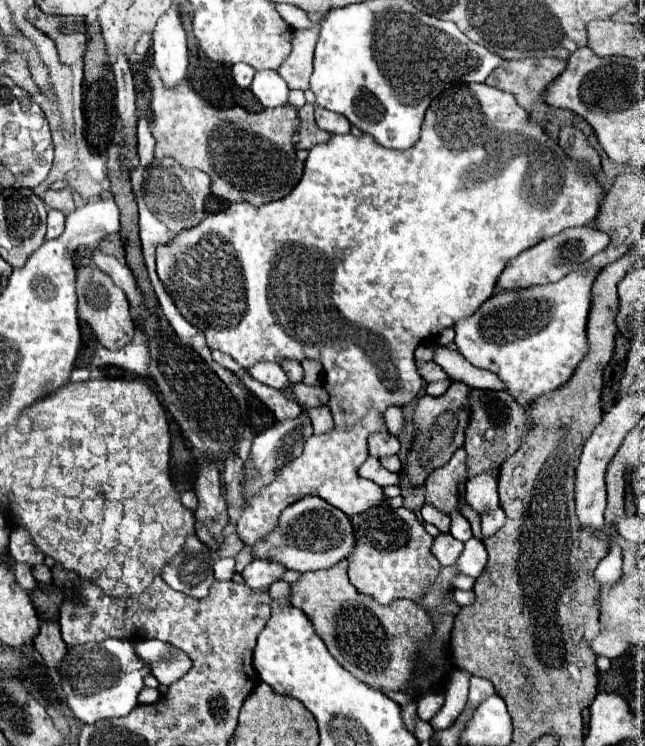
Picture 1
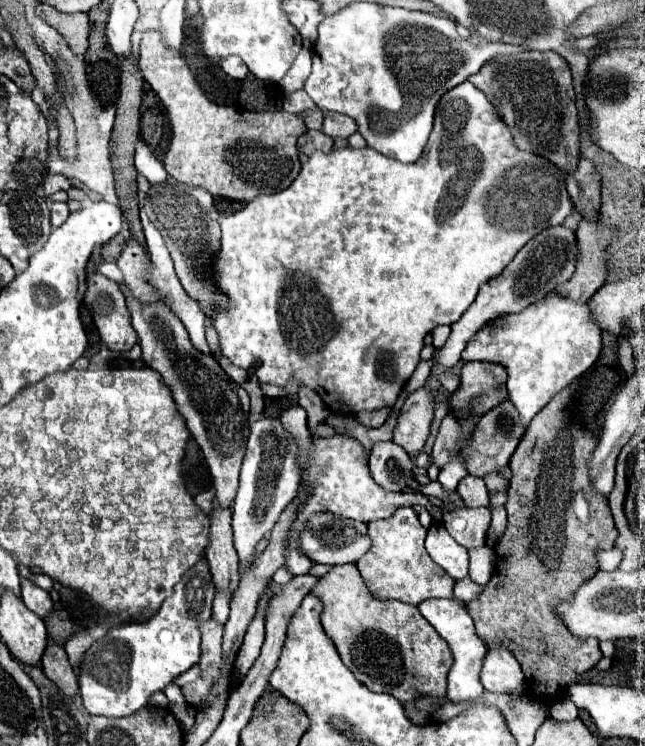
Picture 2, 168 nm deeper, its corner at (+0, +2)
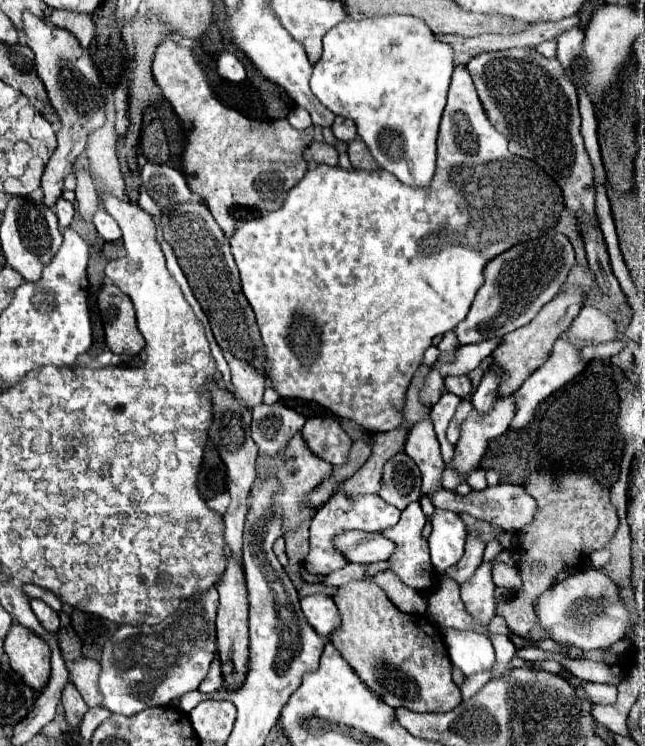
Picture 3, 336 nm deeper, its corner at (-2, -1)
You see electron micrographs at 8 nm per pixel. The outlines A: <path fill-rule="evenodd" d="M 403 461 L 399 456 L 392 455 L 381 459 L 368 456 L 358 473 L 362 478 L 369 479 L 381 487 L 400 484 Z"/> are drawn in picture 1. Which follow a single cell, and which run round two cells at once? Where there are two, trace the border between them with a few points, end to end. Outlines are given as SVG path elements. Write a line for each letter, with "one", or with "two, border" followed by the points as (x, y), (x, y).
A: two, border (380, 459), (379, 462), (385, 468), (400, 473)

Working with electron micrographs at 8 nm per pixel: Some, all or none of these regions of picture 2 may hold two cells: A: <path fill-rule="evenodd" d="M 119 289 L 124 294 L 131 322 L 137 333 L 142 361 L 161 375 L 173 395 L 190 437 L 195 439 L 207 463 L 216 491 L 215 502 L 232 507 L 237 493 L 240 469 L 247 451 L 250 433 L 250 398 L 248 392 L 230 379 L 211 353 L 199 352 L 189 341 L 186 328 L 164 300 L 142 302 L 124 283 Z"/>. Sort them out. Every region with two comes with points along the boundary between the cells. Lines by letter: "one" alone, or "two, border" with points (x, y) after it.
A: one

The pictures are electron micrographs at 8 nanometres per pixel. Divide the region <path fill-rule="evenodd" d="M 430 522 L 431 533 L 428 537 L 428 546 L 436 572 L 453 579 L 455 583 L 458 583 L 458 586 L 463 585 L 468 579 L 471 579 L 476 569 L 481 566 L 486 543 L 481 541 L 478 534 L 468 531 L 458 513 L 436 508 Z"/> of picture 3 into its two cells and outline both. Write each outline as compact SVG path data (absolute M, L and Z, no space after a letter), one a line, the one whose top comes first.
M436 508L430 522L430 558L436 572L443 575L463 558L469 531L461 515L452 511Z
M469 531L463 558L457 564L446 569L443 575L453 579L455 583L458 583L458 586L466 583L475 574L476 569L481 566L485 546L486 543L481 541L478 534Z

